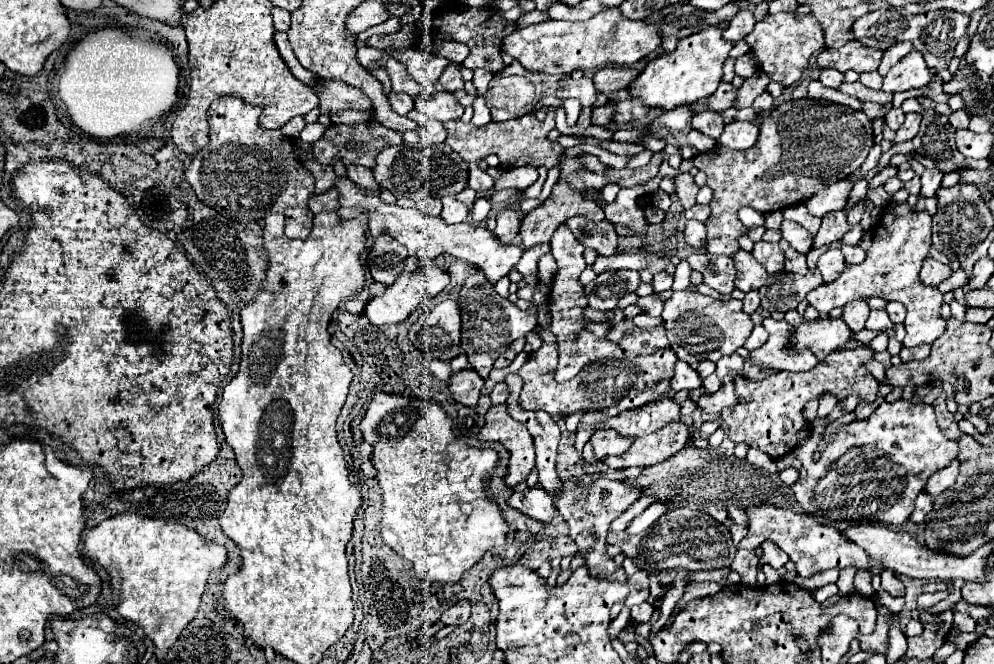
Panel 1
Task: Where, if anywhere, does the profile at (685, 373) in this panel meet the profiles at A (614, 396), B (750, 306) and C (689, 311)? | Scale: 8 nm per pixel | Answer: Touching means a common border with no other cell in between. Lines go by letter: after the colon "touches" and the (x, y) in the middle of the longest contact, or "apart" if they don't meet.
A: touches (672, 375)
B: apart
C: touches (688, 364)

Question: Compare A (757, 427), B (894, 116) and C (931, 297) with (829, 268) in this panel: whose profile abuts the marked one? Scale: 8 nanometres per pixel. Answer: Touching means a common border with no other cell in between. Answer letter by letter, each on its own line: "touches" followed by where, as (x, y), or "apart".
A: apart
B: apart
C: touches (836, 277)

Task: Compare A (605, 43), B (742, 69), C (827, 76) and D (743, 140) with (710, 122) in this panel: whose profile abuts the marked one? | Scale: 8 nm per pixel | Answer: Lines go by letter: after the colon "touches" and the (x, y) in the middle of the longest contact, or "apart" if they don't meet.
A: apart
B: apart
C: apart
D: touches (721, 133)

